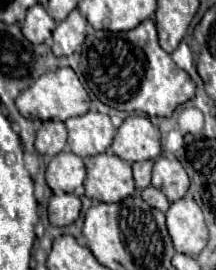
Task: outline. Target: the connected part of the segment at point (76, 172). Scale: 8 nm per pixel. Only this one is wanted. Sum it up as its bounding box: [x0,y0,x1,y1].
[46,151,86,193]

